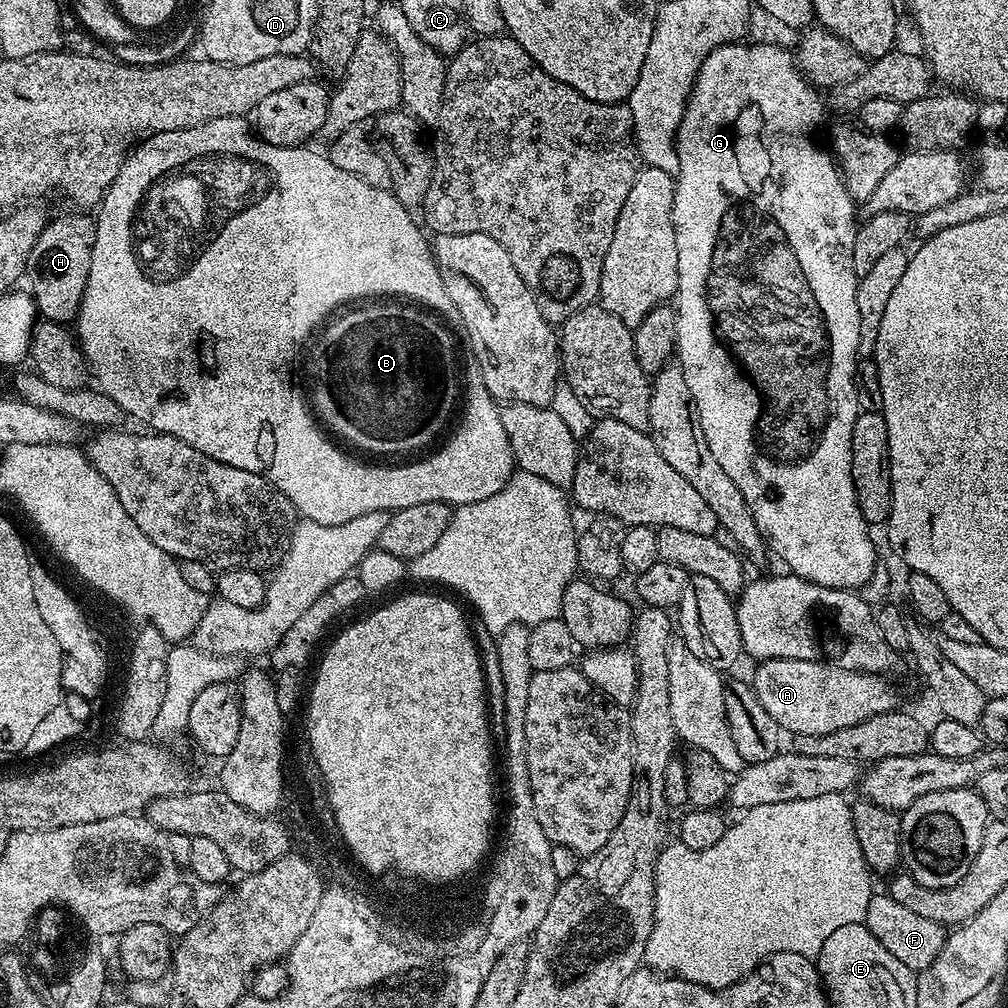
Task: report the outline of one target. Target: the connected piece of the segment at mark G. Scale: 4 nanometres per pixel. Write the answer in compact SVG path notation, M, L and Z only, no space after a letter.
M733 42L733 43L731 43L731 44L723 44L723 45L722 45L722 46L718 46L718 47L717 47L717 48L715 48L715 49L714 49L714 50L713 50L713 51L712 51L712 52L711 52L711 53L710 53L710 55L708 55L708 56L707 56L707 57L706 57L706 59L704 59L704 61L703 61L703 62L702 62L702 63L700 63L700 69L699 69L699 70L698 70L698 74L697 74L697 75L696 75L696 81L695 81L695 82L694 82L694 86L693 86L693 87L692 87L692 94L691 94L691 96L689 96L689 97L688 97L688 105L687 105L687 106L686 106L686 110L685 110L685 111L684 111L684 113L683 113L683 114L682 114L682 122L681 122L681 123L680 123L680 125L679 125L679 126L678 126L678 130L677 130L677 131L676 131L676 153L677 153L677 154L678 154L678 158L679 158L679 159L680 159L680 170L679 170L679 172L677 172L677 173L675 173L675 176L674 176L674 179L675 179L675 181L676 181L676 193L675 193L675 194L674 194L674 206L673 206L673 207L672 207L672 221L673 221L673 222L674 222L674 226L675 226L675 227L676 227L676 241L677 241L677 242L678 242L678 286L677 286L677 287L676 287L676 295L675 295L675 297L674 297L674 307L675 307L675 310L676 310L676 350L675 350L675 355L676 355L676 356L677 356L677 357L678 357L678 363L679 363L679 365L680 365L680 369L682 369L682 370L683 370L683 372L684 372L684 373L685 373L685 374L686 374L686 382L687 382L687 383L688 383L688 384L689 384L689 386L690 386L690 394L694 394L694 402L695 402L695 403L696 403L696 405L697 405L697 406L698 406L698 418L699 418L699 419L700 419L700 421L701 421L701 422L702 422L702 434L706 434L706 446L710 446L710 454L714 454L714 459L715 459L715 460L717 460L717 462L718 462L718 466L722 466L722 470L726 470L726 475L727 475L727 476L729 476L729 477L730 477L730 482L734 482L734 486L738 486L738 490L742 490L742 498L746 498L746 506L750 506L750 514L754 514L754 522L755 522L755 523L756 523L756 525L757 525L757 526L758 526L758 530L759 530L759 531L760 531L760 532L761 532L761 533L762 533L762 535L763 535L763 536L764 536L764 538L765 538L765 541L766 541L766 544L767 544L767 547L768 547L768 548L769 548L769 549L770 549L770 552L771 552L771 555L772 555L772 552L773 552L773 554L774 554L774 555L776 555L776 556L777 556L777 558L778 558L778 559L780 559L780 560L781 560L781 562L782 562L782 563L784 563L784 564L785 564L785 566L786 566L786 567L784 567L784 568L785 568L785 569L787 569L787 571L788 571L788 572L789 572L789 573L791 573L791 574L793 574L793 575L794 575L794 576L800 576L800 577L801 577L801 578L803 578L803 579L806 579L806 580L808 580L808 581L810 581L810 582L811 582L811 583L816 583L816 584L817 584L817 585L818 585L818 586L824 586L824 587L830 587L830 588L841 588L841 589L851 589L851 590L860 590L860 589L862 589L862 588L863 588L863 587L864 587L864 584L865 584L865 583L866 583L866 582L867 582L867 580L868 580L868 579L870 579L870 578L871 578L871 574L872 574L872 571L873 571L873 569L874 569L874 568L875 568L875 566L876 566L876 564L877 564L877 563L878 563L878 557L876 557L876 548L875 548L875 546L874 546L874 545L872 545L872 536L871 536L871 534L870 534L870 533L868 533L868 531L870 531L870 525L869 525L869 524L868 524L868 523L867 523L867 521L865 521L865 520L864 520L864 518L863 518L863 516L862 516L862 512L861 512L861 510L859 510L859 506L858 506L858 502L857 502L857 501L856 501L856 492L855 492L855 486L854 486L854 482L853 482L853 481L852 481L852 480L851 480L851 432L852 432L852 431L853 431L853 430L854 430L854 422L855 422L855 420L856 420L856 416L857 416L857 415L859 415L859 414L860 414L860 413L861 413L861 410L860 410L860 407L859 407L859 406L858 406L858 398L857 398L857 397L856 397L856 361L857 361L857 359L858 359L858 338L859 338L859 337L860 337L860 323L859 323L859 322L858 322L858 298L857 298L857 297L856 297L856 281L857 281L857 279L858 279L858 277L857 277L857 275L856 275L856 272L855 272L855 270L854 270L854 269L852 269L852 267L853 267L853 266L854 266L854 238L855 238L855 237L856 237L856 230L857 230L857 227L858 227L858 219L857 219L857 220L856 220L856 208L857 208L857 205L856 205L856 204L855 204L855 203L854 203L854 201L853 201L853 199L852 199L852 196L851 196L851 195L850 195L850 193L849 193L849 192L848 192L848 191L847 191L847 190L846 190L846 186L845 186L845 185L844 185L844 177L843 177L843 176L841 176L841 174L840 174L840 169L839 169L839 168L837 168L837 167L836 167L836 161L835 161L835 159L834 159L834 157L833 157L833 155L832 155L832 153L831 153L831 151L829 151L829 149L828 149L828 148L827 148L827 147L824 147L824 148L819 148L819 146L818 146L818 145L816 145L816 144L815 144L815 142L814 142L814 141L812 141L812 136L811 136L811 132L812 132L812 131L814 131L814 130L815 130L815 128L816 128L816 127L818 127L818 126L819 126L819 124L820 124L820 123L822 123L822 122L823 122L823 120L824 120L824 104L825 104L825 108L826 108L826 100L825 100L825 97L824 97L824 100L823 100L823 98L822 98L822 97L820 97L820 96L823 96L823 95L821 95L821 93L820 93L820 92L819 92L819 91L818 91L818 89L817 89L817 87L816 87L816 85L814 85L814 84L812 84L812 83L811 83L811 82L810 82L810 81L809 81L809 80L806 80L806 79L804 79L804 75L803 75L803 74L801 74L801 72L800 72L800 69L799 69L799 68L797 68L797 67L796 67L796 65L795 65L795 63L794 63L794 56L793 56L793 53L792 53L792 52L791 52L791 51L789 51L789 49L788 49L788 52L787 52L787 50L786 50L786 49L784 49L784 48L779 48L779 46L778 46L778 45L776 45L776 44L744 44L744 43L745 43L745 42Z

